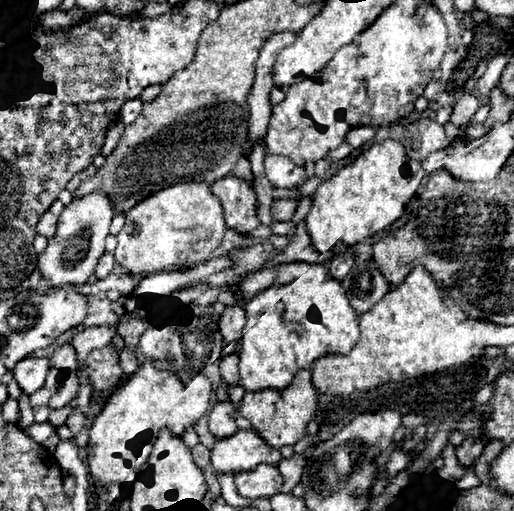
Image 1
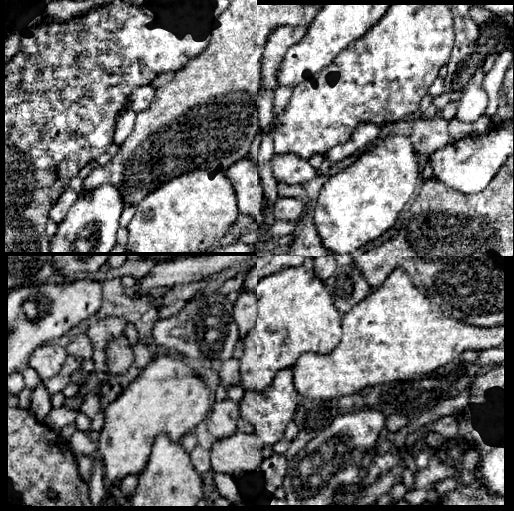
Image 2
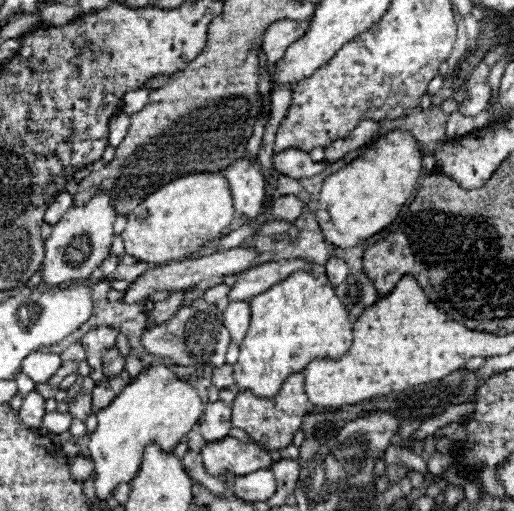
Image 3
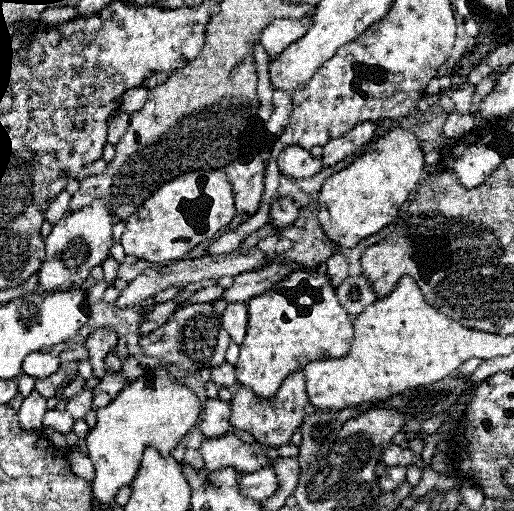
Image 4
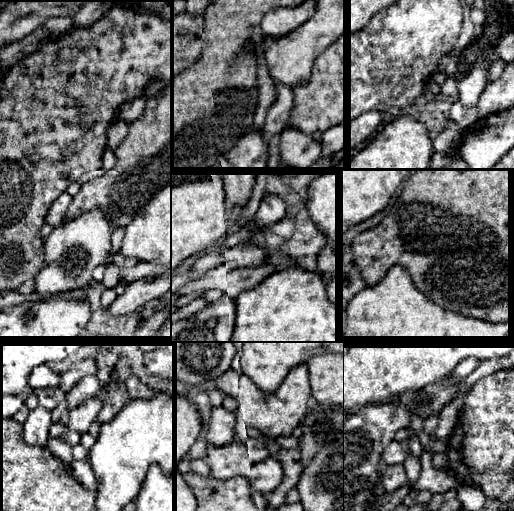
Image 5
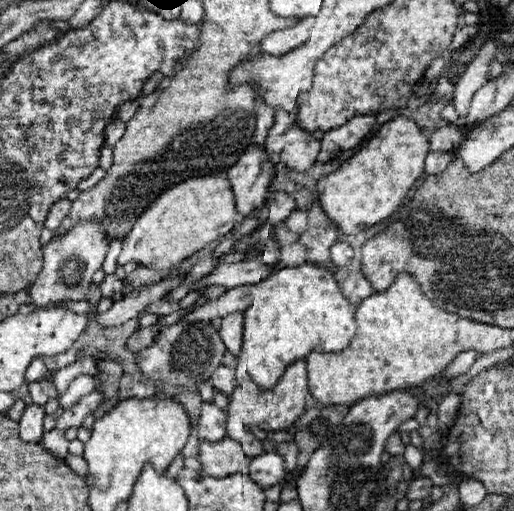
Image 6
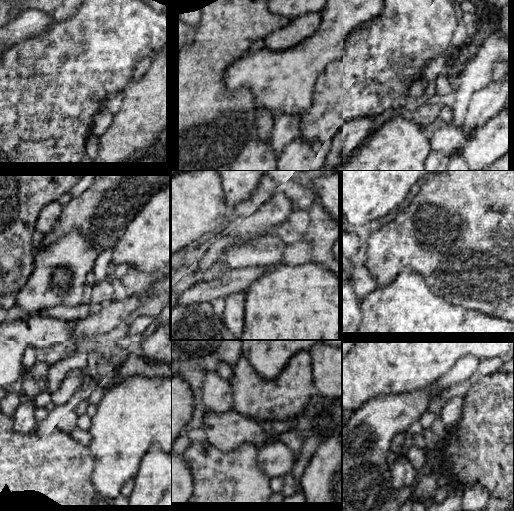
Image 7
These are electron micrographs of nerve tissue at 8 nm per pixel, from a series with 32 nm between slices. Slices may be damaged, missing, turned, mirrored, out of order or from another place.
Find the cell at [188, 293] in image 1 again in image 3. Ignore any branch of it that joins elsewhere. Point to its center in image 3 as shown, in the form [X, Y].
[163, 311]

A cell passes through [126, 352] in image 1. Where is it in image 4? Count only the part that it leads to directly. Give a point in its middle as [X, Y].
[131, 369]

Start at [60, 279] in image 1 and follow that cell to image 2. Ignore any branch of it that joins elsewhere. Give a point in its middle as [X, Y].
[84, 240]

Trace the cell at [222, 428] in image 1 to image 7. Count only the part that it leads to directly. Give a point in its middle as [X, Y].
[217, 393]

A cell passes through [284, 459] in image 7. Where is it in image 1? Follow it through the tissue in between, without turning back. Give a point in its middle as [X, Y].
[266, 481]

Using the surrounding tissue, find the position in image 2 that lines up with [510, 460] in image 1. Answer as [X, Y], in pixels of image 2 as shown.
[492, 461]

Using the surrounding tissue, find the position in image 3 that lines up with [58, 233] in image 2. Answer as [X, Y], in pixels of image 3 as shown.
[53, 237]

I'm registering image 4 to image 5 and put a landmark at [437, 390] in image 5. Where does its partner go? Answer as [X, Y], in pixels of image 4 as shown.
[437, 392]

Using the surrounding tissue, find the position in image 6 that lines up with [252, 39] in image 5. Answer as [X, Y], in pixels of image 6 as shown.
[250, 60]

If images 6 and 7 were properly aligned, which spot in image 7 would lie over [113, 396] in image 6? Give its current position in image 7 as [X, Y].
[120, 373]

